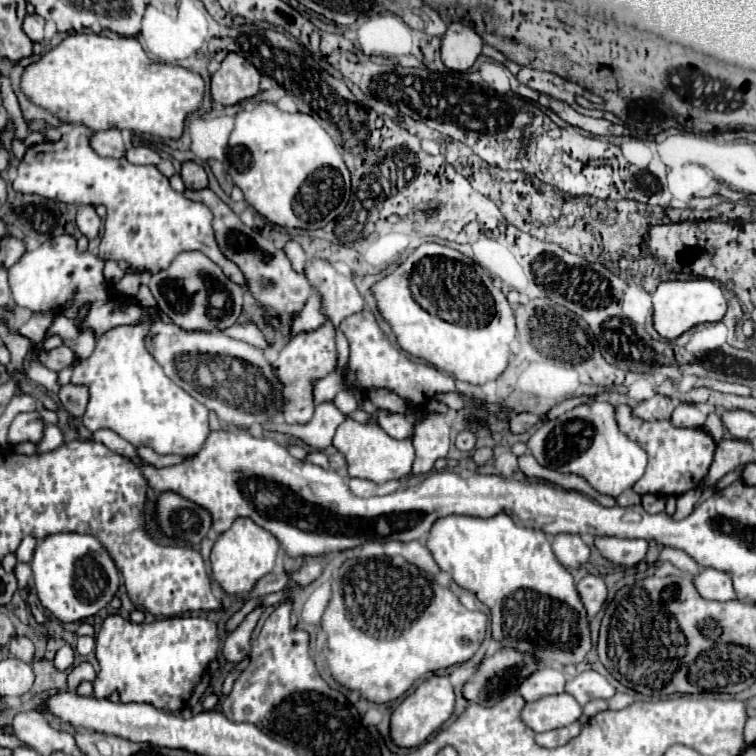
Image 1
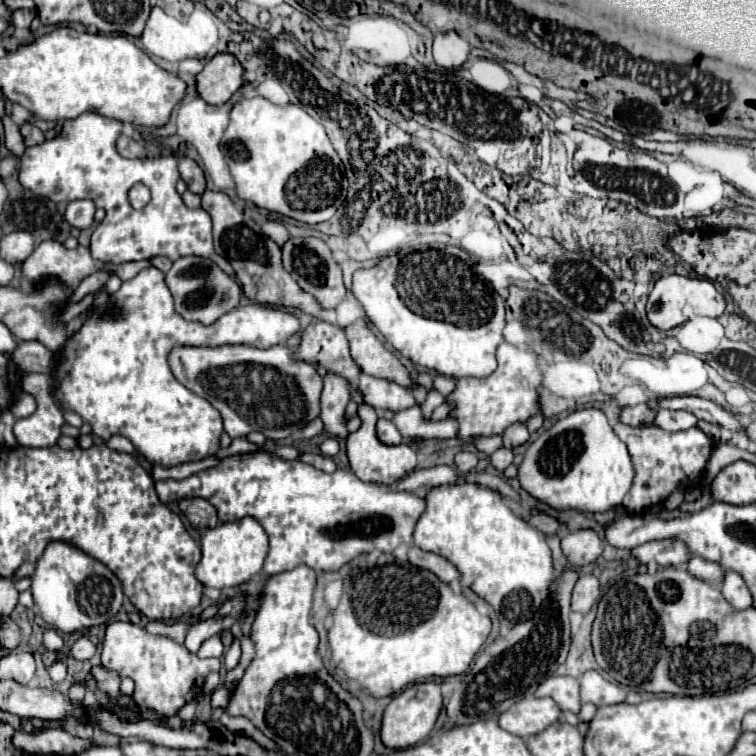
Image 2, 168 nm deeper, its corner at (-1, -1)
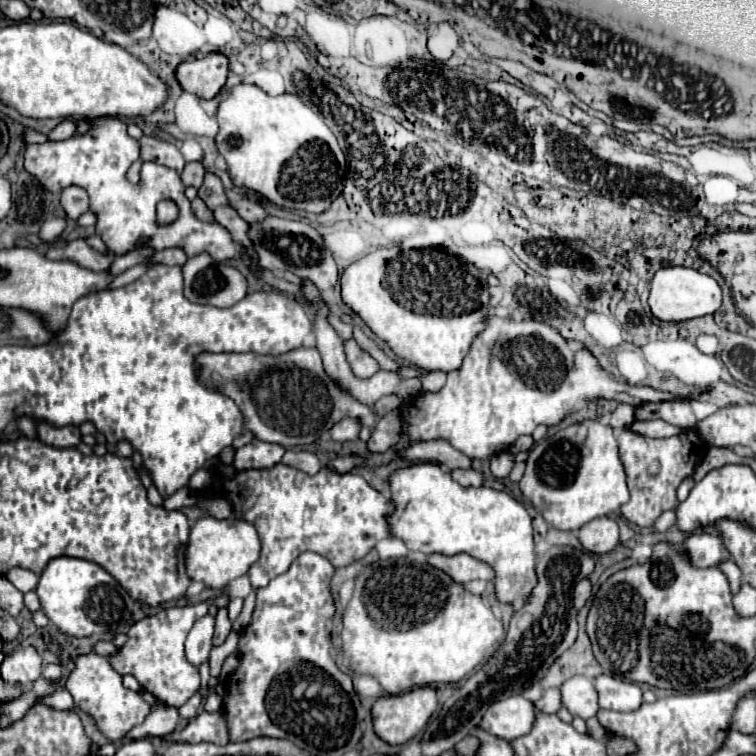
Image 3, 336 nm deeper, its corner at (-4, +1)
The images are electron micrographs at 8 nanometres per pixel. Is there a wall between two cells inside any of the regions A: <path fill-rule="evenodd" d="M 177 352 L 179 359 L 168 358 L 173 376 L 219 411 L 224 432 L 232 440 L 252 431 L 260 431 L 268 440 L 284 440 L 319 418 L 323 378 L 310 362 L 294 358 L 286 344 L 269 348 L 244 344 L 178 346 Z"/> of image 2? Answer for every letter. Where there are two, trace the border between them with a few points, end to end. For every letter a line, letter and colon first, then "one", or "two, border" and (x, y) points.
A: one

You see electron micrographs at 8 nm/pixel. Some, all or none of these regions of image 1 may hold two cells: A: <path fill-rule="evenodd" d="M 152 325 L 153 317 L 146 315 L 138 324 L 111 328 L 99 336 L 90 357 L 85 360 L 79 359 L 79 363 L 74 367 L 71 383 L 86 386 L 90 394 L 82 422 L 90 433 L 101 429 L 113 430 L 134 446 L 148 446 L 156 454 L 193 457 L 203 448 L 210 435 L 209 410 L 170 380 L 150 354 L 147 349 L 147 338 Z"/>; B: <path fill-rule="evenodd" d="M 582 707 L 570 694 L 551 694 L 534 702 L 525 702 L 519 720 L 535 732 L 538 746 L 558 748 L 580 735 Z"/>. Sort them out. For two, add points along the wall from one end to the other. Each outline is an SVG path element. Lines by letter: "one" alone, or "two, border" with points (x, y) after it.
A: one
B: two, border (578, 721), (573, 721), (552, 730), (535, 733)

